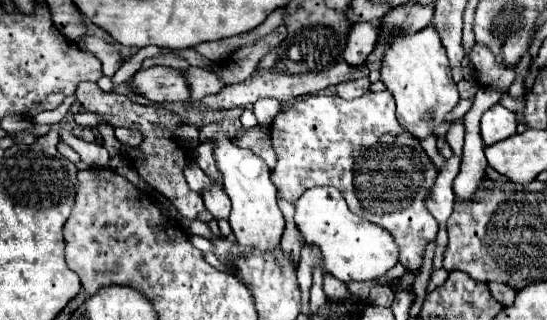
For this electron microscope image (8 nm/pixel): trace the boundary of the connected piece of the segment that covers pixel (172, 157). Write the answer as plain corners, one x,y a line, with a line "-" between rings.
82,82
76,90
76,98
82,102
82,110
84,112
92,112
102,116
104,120
108,120
112,126
124,126
130,130
138,130
144,134
144,142
140,144
140,150
146,156
146,162
138,164
138,174
154,188
158,190
162,196
166,196
176,208
178,212
188,218
188,220
202,220
202,222
210,222
214,216
206,210
202,196
194,190
190,190
182,170
184,164
188,162
188,152
186,148
172,136
172,132
180,126
180,116
164,110
162,106
154,106
154,104
134,104
134,100
130,96
122,96
116,92
102,92
98,88
98,84
94,82

